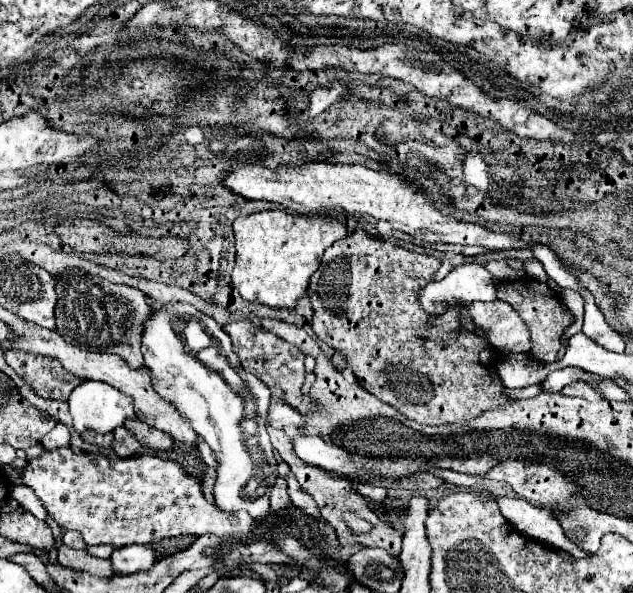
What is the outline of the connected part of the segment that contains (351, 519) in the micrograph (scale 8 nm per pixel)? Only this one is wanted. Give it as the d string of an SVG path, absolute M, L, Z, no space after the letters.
M347 511L345 513L345 521L349 523L349 527L355 531L355 533L365 533L365 531L369 531L371 529L371 525L367 523L367 521L363 521L363 519L359 519L355 513L351 513L351 511Z

